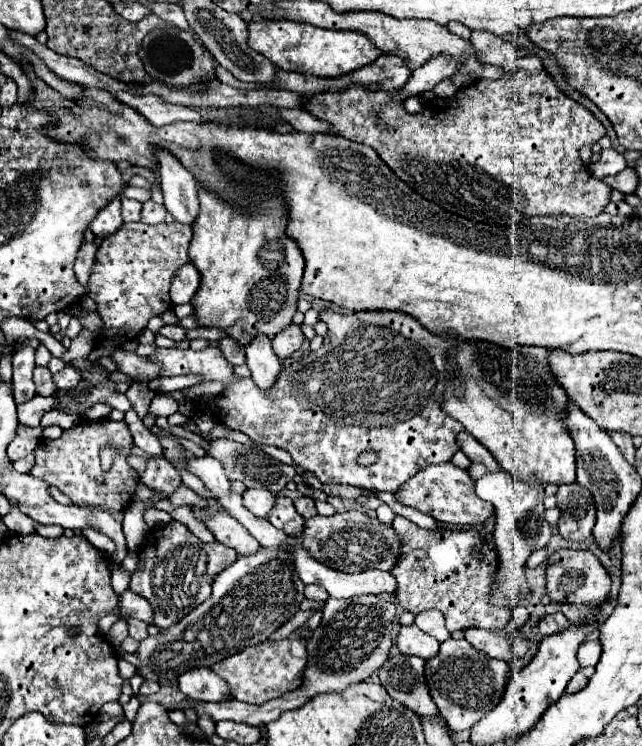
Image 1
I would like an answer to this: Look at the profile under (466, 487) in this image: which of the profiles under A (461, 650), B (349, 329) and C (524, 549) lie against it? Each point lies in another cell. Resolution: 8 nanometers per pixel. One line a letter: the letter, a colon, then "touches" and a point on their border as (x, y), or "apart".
A: apart
B: touches (418, 471)
C: touches (482, 498)

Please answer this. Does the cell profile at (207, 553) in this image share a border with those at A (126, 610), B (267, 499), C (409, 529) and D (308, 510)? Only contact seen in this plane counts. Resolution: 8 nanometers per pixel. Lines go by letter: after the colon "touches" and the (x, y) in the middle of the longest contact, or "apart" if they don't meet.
A: touches (146, 600)
B: apart
C: apart
D: apart

